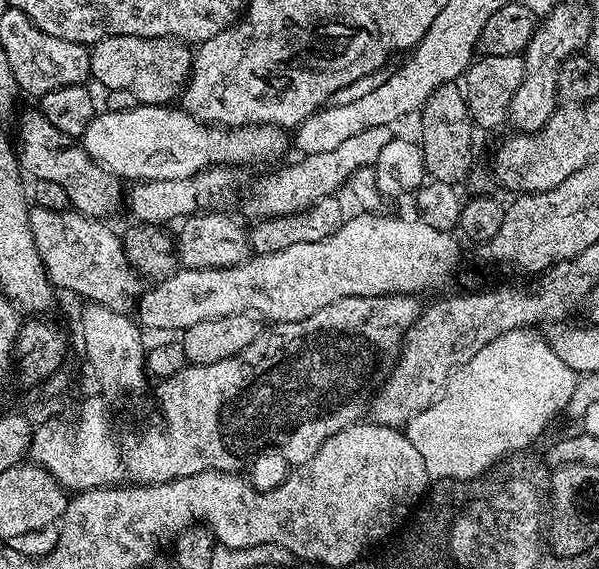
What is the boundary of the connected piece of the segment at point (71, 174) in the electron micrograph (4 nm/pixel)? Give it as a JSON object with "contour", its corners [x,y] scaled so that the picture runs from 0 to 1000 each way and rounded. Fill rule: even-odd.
{"contour":[[[63,192],[42,197],[32,209],[32,251],[28,244],[33,295],[43,306],[47,301],[53,316],[80,315],[93,325],[104,325],[109,339],[115,339],[119,364],[137,378],[147,378],[150,385],[177,387],[179,378],[202,364],[202,351],[209,343],[209,329],[199,309],[155,285],[137,257],[98,258],[93,265],[85,265],[85,243],[88,232],[78,207]]]}

